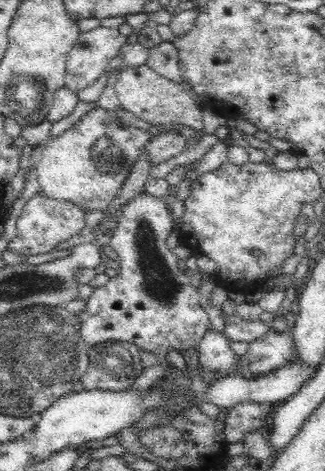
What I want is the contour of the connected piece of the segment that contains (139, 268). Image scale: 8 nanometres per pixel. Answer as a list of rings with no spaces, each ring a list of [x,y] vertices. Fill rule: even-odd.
[[[144,191],[128,203],[122,219],[118,221],[116,235],[110,242],[112,249],[120,257],[118,281],[110,279],[106,285],[95,289],[88,299],[86,311],[78,315],[79,334],[86,347],[96,347],[105,343],[128,342],[140,350],[152,353],[159,358],[172,350],[182,352],[198,346],[208,327],[211,327],[207,311],[200,306],[199,291],[194,289],[184,273],[176,265],[176,257],[166,249],[166,239],[174,231],[171,213],[166,196],[156,197]]]

